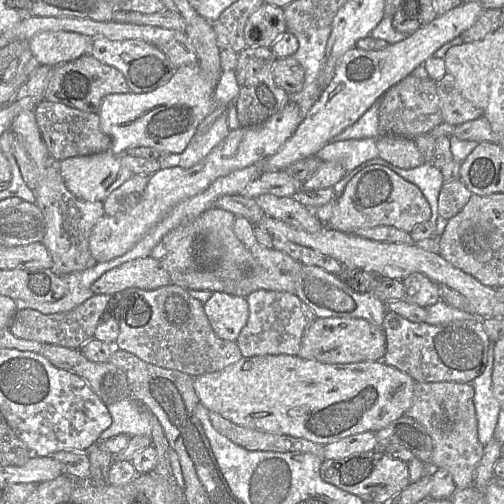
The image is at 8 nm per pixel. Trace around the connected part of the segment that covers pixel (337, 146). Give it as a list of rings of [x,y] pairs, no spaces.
[[[375,138],[332,141],[325,145],[316,156],[321,161],[339,162],[346,172],[363,162],[379,157]]]

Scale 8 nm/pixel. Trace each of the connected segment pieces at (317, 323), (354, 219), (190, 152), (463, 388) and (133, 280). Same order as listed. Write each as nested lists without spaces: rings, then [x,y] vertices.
[[[318,318],[307,327],[298,356],[325,364],[351,364],[365,361],[382,361],[386,353],[386,335],[378,327],[361,318]]]
[[[376,164],[365,167],[347,183],[343,194],[335,199],[331,218],[323,225],[350,234],[358,229],[377,226],[392,226],[409,233],[417,224],[427,222],[430,218],[431,208],[421,190],[386,166]]]
[[[227,112],[222,113],[204,134],[195,134],[181,153],[163,154],[158,158],[161,168],[191,168],[218,145],[229,133]]]
[[[415,382],[413,404],[405,413],[419,422],[433,441],[432,468],[448,470],[458,490],[473,485],[475,469],[483,455],[484,446],[478,439],[474,393],[471,383]]]
[[[153,257],[136,258],[112,268],[91,286],[94,294],[115,294],[129,288],[155,290],[171,285],[167,269]]]

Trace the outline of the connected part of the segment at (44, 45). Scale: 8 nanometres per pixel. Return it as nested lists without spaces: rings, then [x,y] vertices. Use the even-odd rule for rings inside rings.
[[[45,31],[28,40],[33,57],[40,65],[58,66],[90,52],[92,38],[68,31]]]

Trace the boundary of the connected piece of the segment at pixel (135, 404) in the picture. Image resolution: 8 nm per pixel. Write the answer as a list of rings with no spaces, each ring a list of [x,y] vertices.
[[[133,395],[113,404],[106,405],[112,422],[99,436],[99,442],[119,434],[146,436],[151,439],[150,410],[142,405]]]

